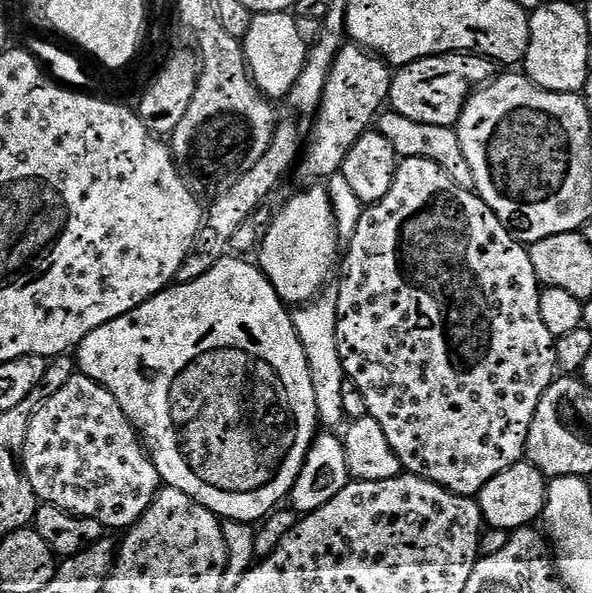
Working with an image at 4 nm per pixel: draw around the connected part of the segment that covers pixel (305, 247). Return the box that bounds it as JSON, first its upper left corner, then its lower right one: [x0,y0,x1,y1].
[256,186,340,306]

